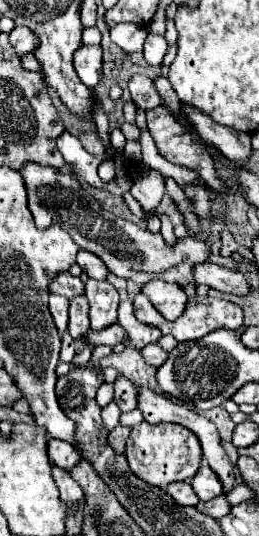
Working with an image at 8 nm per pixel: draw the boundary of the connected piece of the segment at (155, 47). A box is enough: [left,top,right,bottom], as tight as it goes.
[143,32,167,64]

